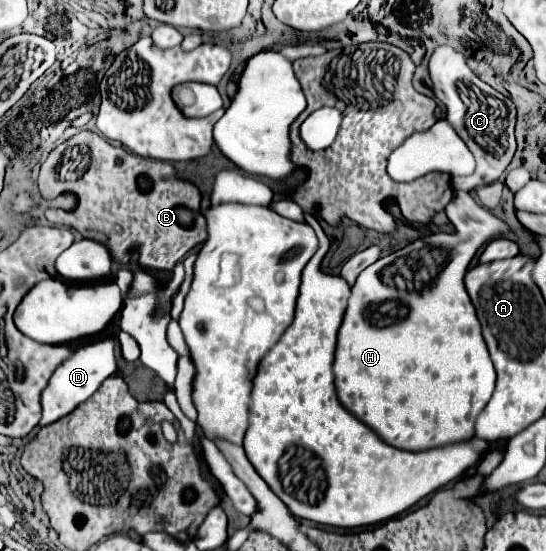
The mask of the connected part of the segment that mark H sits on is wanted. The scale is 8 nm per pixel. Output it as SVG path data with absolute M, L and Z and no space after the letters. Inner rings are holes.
M455 191L451 203L445 207L449 221L453 223L455 231L453 233L433 233L427 237L421 237L413 243L409 243L407 247L375 261L373 265L369 265L367 269L363 269L351 289L351 297L349 297L349 307L345 311L343 323L339 327L339 337L337 337L337 351L335 351L335 363L333 363L333 373L335 373L335 387L337 387L337 397L343 403L343 407L353 413L359 421L363 421L365 425L369 425L385 443L405 449L405 451L425 451L431 447L441 447L447 443L455 443L455 441L463 441L471 435L475 435L475 419L481 413L481 409L487 405L487 401L491 399L495 389L495 369L485 345L485 339L481 335L481 323L477 319L475 307L471 303L471 297L465 289L465 273L469 271L469 263L471 259L477 255L477 251L485 245L487 239L491 239L497 233L507 231L507 225L503 221L499 221L495 215L491 215L487 209L483 209L481 205L477 205L471 197L471 193L467 191ZM387 265L387 285L379 279L379 271Z

